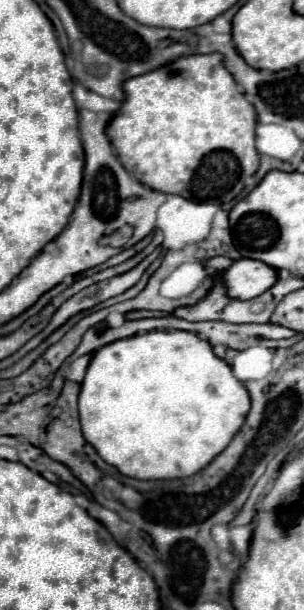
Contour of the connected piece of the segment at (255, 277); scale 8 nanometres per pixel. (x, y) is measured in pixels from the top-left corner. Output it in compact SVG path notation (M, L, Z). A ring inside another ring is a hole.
M256 259L234 261L228 271L224 271L224 283L228 295L234 299L254 299L268 291L278 281L276 269Z

